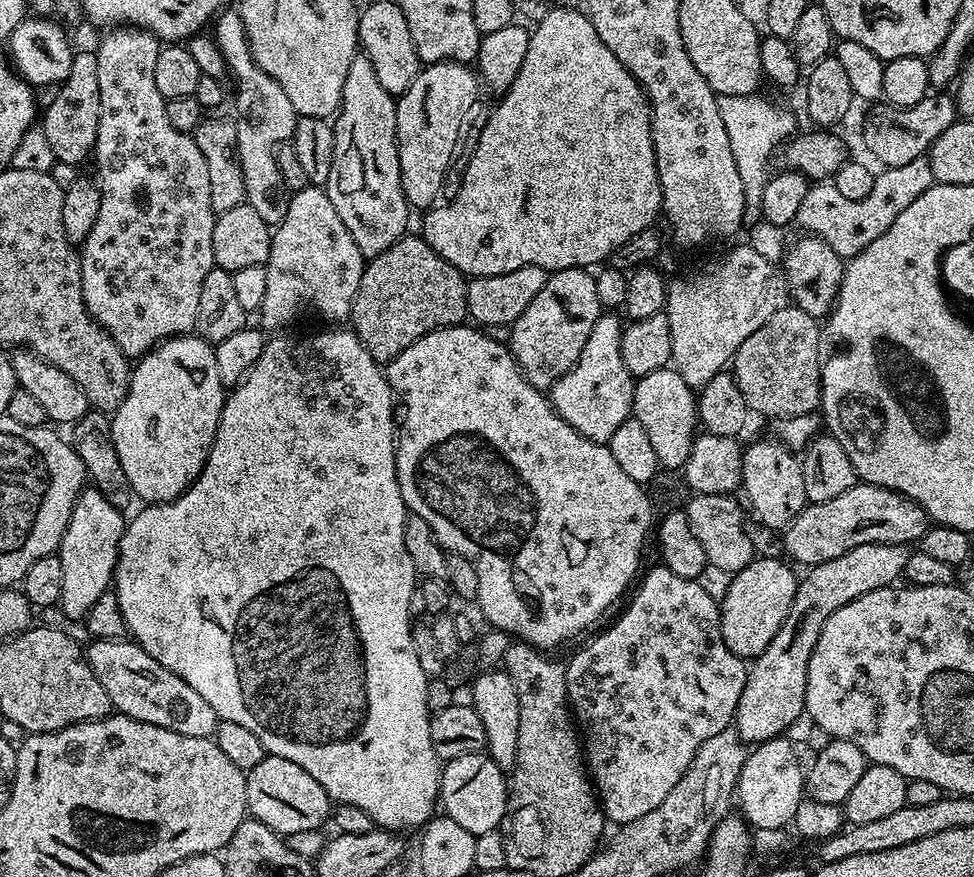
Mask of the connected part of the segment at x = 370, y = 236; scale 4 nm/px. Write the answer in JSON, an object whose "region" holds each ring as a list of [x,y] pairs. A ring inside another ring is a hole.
{"region":[[[358,54],[354,62],[350,62],[350,71],[346,74],[346,86],[342,86],[342,102],[340,111],[334,117],[334,162],[330,166],[330,178],[326,191],[330,202],[334,202],[334,210],[338,210],[338,218],[346,222],[346,230],[358,242],[358,250],[371,258],[382,254],[401,236],[409,231],[408,212],[410,205],[402,190],[402,174],[398,162],[398,146],[396,145],[396,100],[386,90],[382,90],[382,82],[378,82],[378,74],[374,74],[374,66],[370,66],[370,58]]]}

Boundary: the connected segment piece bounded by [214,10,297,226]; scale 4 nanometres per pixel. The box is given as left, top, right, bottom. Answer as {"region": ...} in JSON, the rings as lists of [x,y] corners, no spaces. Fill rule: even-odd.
{"region":[[[225,10],[219,13],[214,21],[215,28],[214,39],[218,50],[225,58],[227,71],[231,77],[236,78],[236,108],[240,111],[241,118],[248,123],[244,125],[241,123],[236,129],[236,158],[240,162],[240,169],[244,178],[244,199],[262,217],[262,222],[275,226],[282,222],[282,218],[286,218],[290,195],[290,189],[279,170],[276,153],[281,145],[291,141],[296,125],[296,111],[294,106],[290,106],[290,98],[286,98],[282,86],[278,86],[278,82],[274,82],[274,78],[270,78],[270,74],[266,74],[266,70],[262,70],[254,62],[254,54],[250,50],[250,42],[246,38],[246,26],[242,22],[239,11]]]}

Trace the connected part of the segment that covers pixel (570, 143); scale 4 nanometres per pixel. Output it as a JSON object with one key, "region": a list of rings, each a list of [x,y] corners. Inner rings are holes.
{"region":[[[552,8],[535,21],[531,34],[530,50],[526,50],[522,70],[518,70],[518,78],[514,78],[507,92],[499,97],[500,105],[489,114],[488,121],[476,140],[476,149],[464,168],[464,177],[460,180],[460,189],[457,190],[456,197],[449,204],[441,203],[423,213],[422,235],[425,242],[442,258],[446,258],[450,266],[454,266],[468,278],[506,274],[522,266],[538,266],[551,274],[567,268],[587,269],[592,266],[588,264],[599,265],[607,261],[608,255],[618,250],[618,246],[634,238],[634,234],[653,227],[657,223],[656,216],[658,220],[662,212],[656,155],[652,145],[652,105],[649,104],[648,95],[644,93],[639,82],[632,77],[630,70],[626,70],[626,66],[622,66],[622,62],[618,62],[618,58],[614,58],[610,46],[606,46],[606,42],[598,38],[598,30],[594,30],[583,11]]]}

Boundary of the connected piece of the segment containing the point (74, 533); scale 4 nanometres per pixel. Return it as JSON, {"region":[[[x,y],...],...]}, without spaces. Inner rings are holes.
{"region":[[[91,486],[85,487],[76,500],[62,538],[58,555],[62,562],[62,594],[58,605],[72,620],[83,621],[102,594],[113,587],[120,539],[126,527],[123,516],[109,497]]]}

